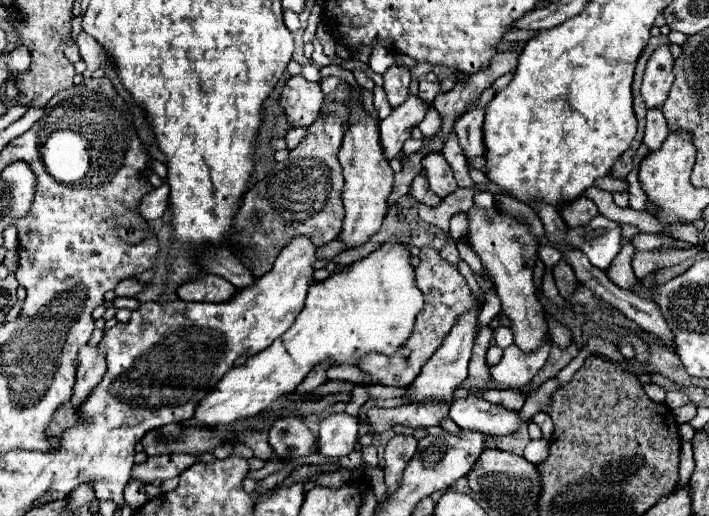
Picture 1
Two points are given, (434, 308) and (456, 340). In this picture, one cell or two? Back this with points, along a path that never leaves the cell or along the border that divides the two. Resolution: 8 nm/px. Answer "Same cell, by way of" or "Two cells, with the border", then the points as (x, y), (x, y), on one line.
Two cells, with the border (425, 365), (438, 351), (446, 336), (450, 334), (454, 324), (457, 324), (458, 320), (461, 319), (461, 315), (466, 315), (466, 312), (471, 311)

